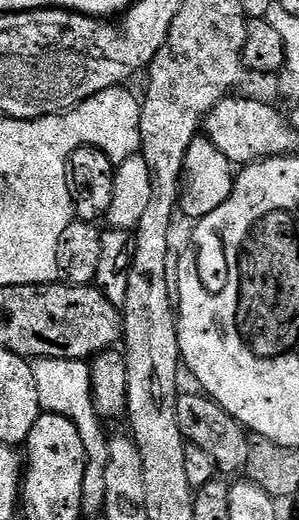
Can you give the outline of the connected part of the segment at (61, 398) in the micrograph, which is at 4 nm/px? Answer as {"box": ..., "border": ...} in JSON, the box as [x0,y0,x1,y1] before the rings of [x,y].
{"box":[31,359,108,496],"border":[[[36,359],[31,362],[34,375],[34,387],[38,387],[38,403],[45,413],[57,413],[68,417],[78,427],[78,435],[82,435],[82,447],[86,464],[84,466],[84,491],[85,494],[96,496],[104,495],[104,472],[108,462],[107,432],[100,430],[101,414],[92,399],[92,370],[87,360],[83,361],[50,361]]]}

